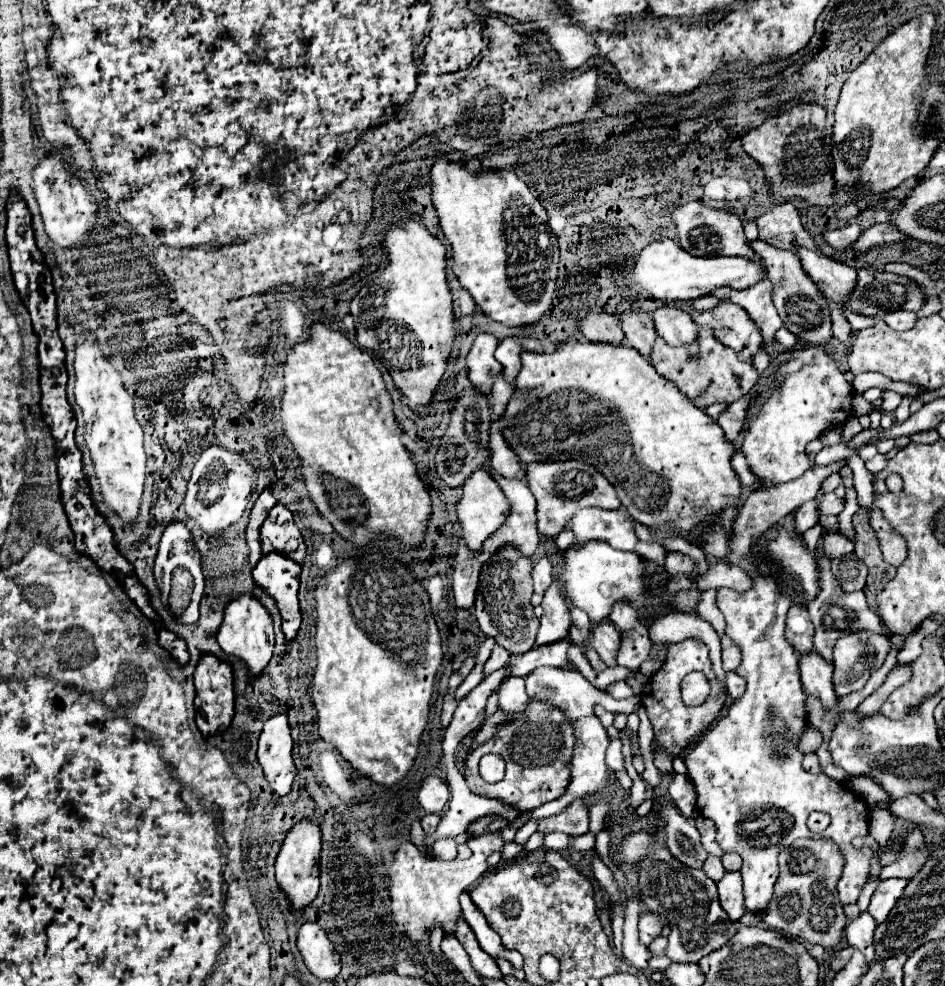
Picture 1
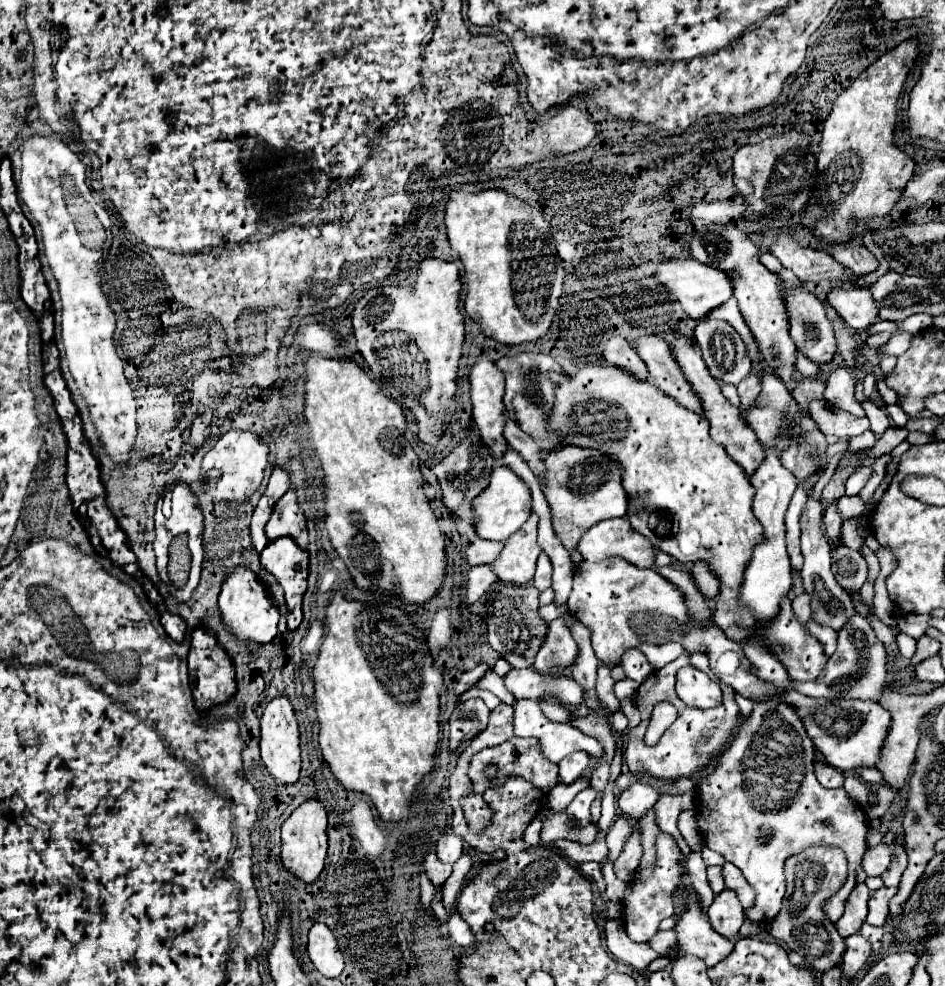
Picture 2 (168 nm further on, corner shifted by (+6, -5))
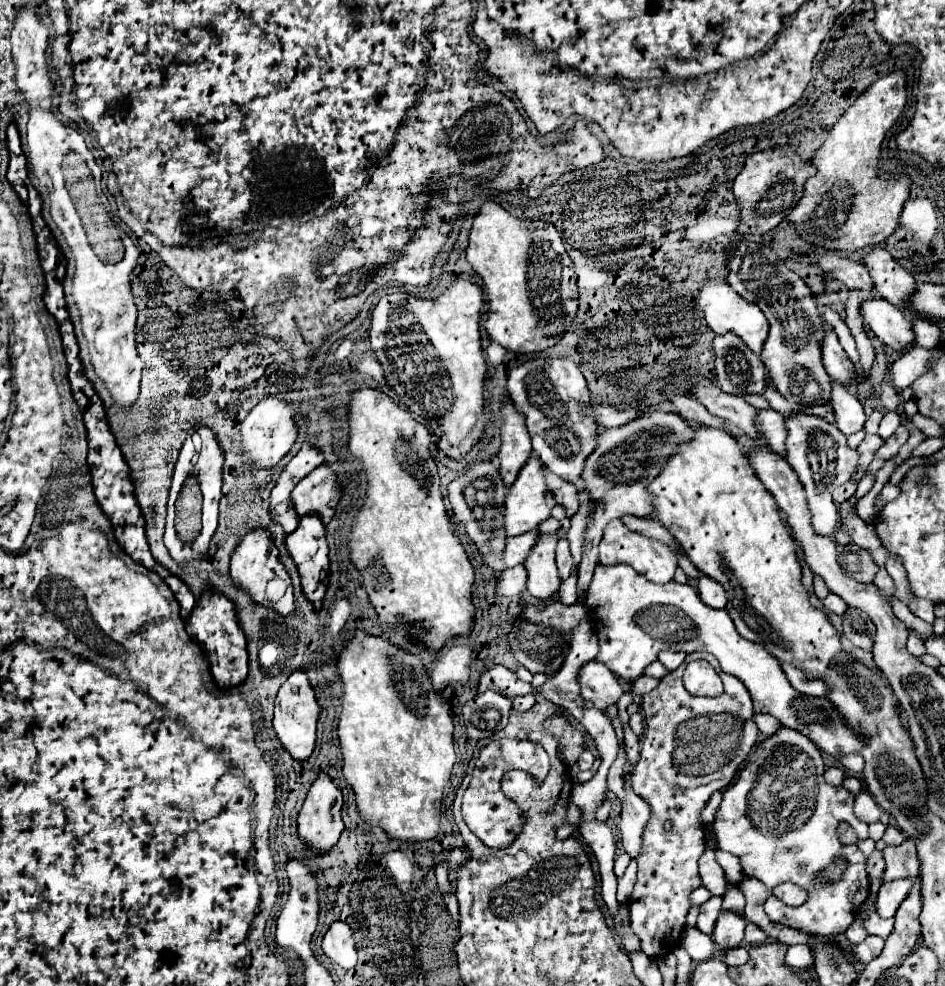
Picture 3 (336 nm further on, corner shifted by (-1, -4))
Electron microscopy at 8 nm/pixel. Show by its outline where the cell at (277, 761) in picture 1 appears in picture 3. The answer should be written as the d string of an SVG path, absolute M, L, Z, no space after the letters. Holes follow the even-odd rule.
M297 668L279 688L279 694L275 698L275 718L273 718L273 728L277 732L277 738L283 742L283 746L289 750L289 754L295 760L307 760L311 756L315 748L315 728L319 714L321 714L321 706L317 704L315 690L305 670Z

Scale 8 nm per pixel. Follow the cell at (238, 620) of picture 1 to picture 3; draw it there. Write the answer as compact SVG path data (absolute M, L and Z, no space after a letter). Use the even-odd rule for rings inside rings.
M253 528L241 544L237 544L231 556L231 578L239 584L257 604L265 608L273 608L279 614L287 616L295 610L293 606L293 584L291 578L279 560L279 548L273 544L273 534L265 528Z

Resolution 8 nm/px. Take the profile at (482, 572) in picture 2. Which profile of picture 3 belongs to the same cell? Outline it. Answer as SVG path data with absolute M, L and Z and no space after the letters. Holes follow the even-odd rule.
M519 564L515 568L507 568L503 572L503 576L497 580L497 596L507 598L507 596L519 596L521 592L525 592L525 580L527 580L527 572L525 566Z

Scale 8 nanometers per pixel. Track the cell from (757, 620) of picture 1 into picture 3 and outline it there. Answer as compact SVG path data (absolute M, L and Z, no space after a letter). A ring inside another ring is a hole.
M781 728L775 736L767 738L763 744L757 746L759 750L753 750L747 766L737 774L733 784L723 792L723 802L717 812L717 818L713 822L713 832L717 836L717 846L725 852L731 852L739 856L743 872L751 878L761 880L769 890L783 882L793 882L797 886L803 886L809 892L809 900L799 906L791 908L777 900L773 894L767 896L765 900L765 912L767 916L783 926L805 930L809 934L817 936L829 936L829 934L843 934L855 920L857 910L869 896L869 876L865 872L865 856L857 848L857 844L843 846L839 836L837 836L837 826L841 822L847 822L859 840L867 838L867 824L857 820L853 814L853 794L845 788L835 788L829 786L823 780L825 764L821 758L819 748L803 734L797 730ZM835 860L845 860L847 868L843 876L835 882L823 878L821 874L825 868L835 864Z

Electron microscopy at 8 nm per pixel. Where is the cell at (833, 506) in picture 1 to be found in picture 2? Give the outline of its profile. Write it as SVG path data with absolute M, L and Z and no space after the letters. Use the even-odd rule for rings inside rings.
M844 495L844 497L836 499L834 505L836 505L838 513L842 515L842 519L860 517L860 515L866 515L866 513L870 511L870 505L864 505L858 495L854 495L854 497L846 497L846 495Z

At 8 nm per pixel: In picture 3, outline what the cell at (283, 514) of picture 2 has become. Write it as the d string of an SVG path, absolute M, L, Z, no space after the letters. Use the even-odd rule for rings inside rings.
M323 464L317 466L295 486L291 498L299 516L317 512L321 520L327 524L341 502L341 484L335 472Z

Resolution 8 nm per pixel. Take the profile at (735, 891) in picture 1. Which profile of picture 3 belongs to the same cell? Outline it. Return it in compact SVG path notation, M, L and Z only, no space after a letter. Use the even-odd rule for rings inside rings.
M723 910L719 914L719 920L715 924L713 940L717 944L717 950L723 952L723 948L737 948L743 942L743 932L745 932L745 918L741 918L735 912Z

